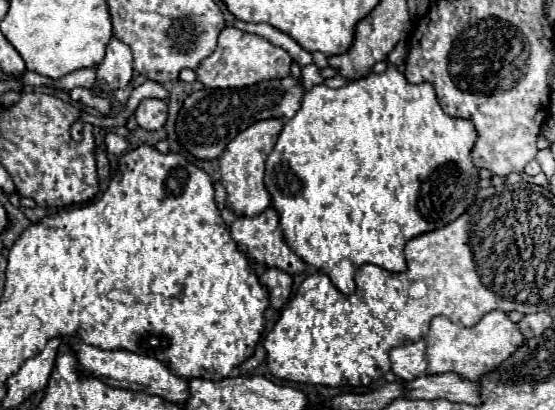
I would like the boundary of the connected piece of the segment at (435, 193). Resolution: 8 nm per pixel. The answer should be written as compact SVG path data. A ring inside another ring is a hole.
M399 42L388 55L388 70L384 74L368 74L336 90L324 84L308 90L300 110L284 124L266 160L264 184L272 198L272 208L280 216L286 244L306 264L328 274L332 284L346 296L356 290L354 272L362 264L404 272L406 242L456 220L478 190L478 172L470 158L476 142L472 122L444 114L432 84L410 84L404 78L398 65L405 61L407 53L407 45Z

